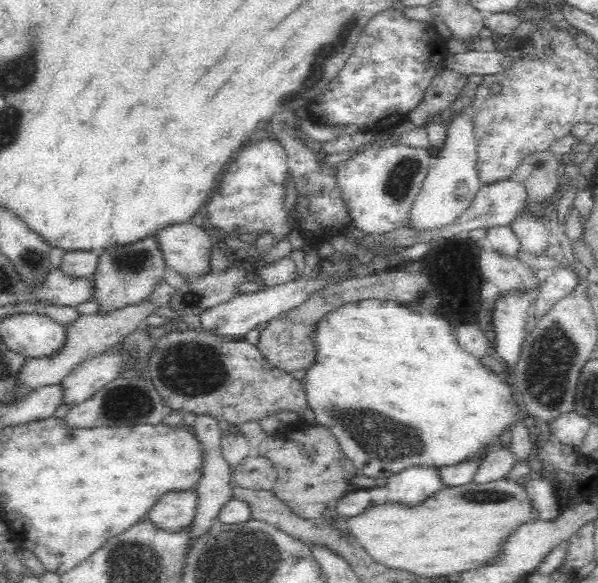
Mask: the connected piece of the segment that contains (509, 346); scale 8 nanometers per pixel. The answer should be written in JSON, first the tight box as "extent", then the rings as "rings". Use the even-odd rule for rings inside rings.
{"extent":[493,295,534,371],"rings":[[[507,295],[496,300],[493,323],[497,334],[497,346],[493,348],[508,362],[511,371],[517,361],[519,350],[525,336],[525,325],[531,323],[526,312],[533,302],[534,295]]]}

